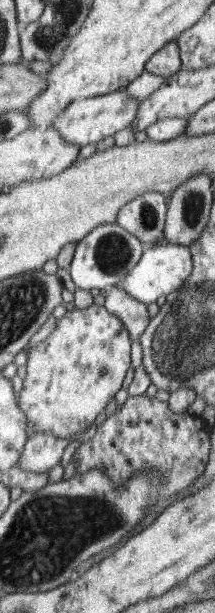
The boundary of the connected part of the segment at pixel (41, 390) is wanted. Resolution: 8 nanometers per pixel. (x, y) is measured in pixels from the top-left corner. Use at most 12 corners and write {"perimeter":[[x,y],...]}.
{"perimeter":[[101,305],[29,346],[17,393],[29,433],[68,440],[131,365],[129,331]]}

